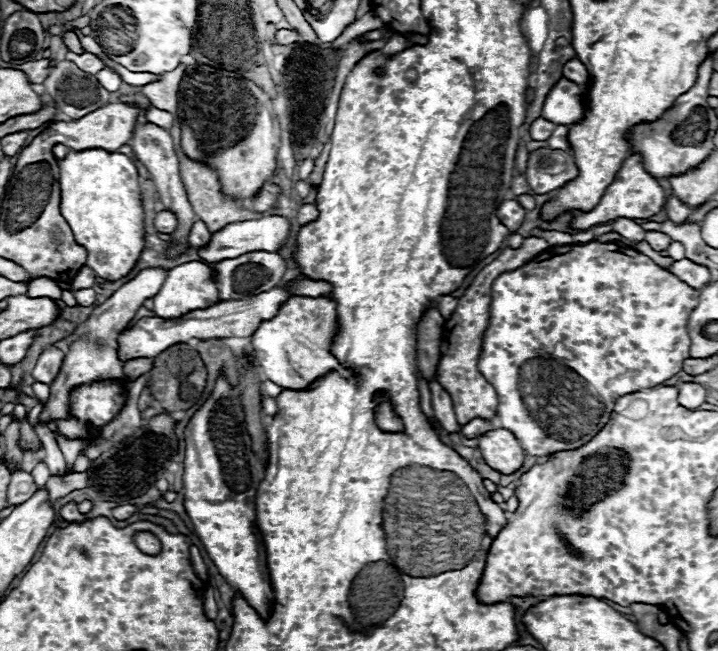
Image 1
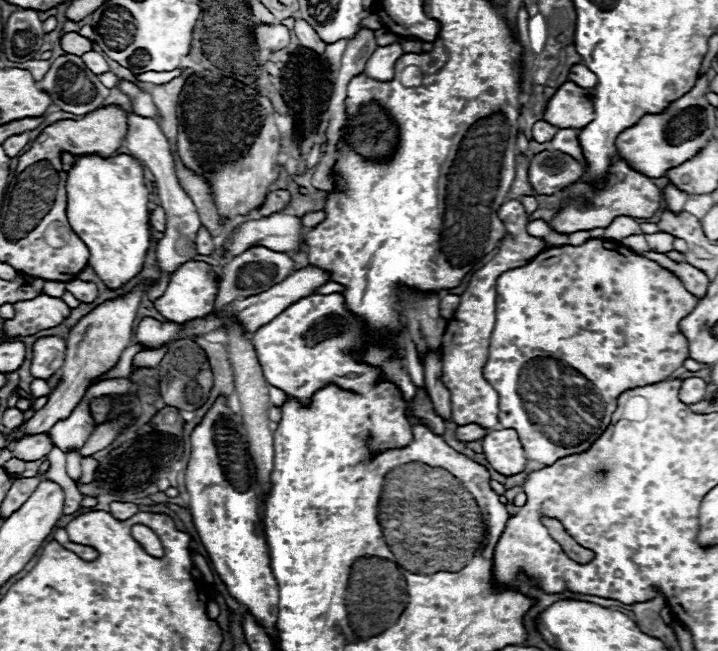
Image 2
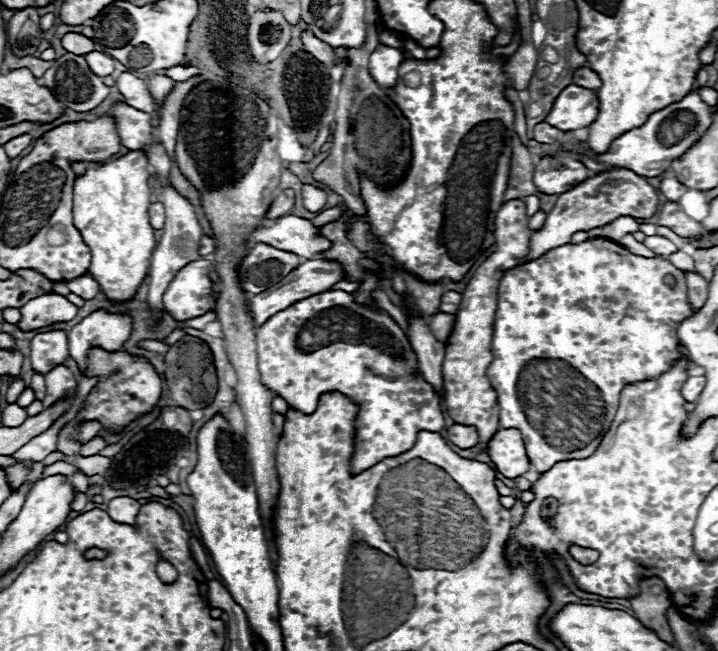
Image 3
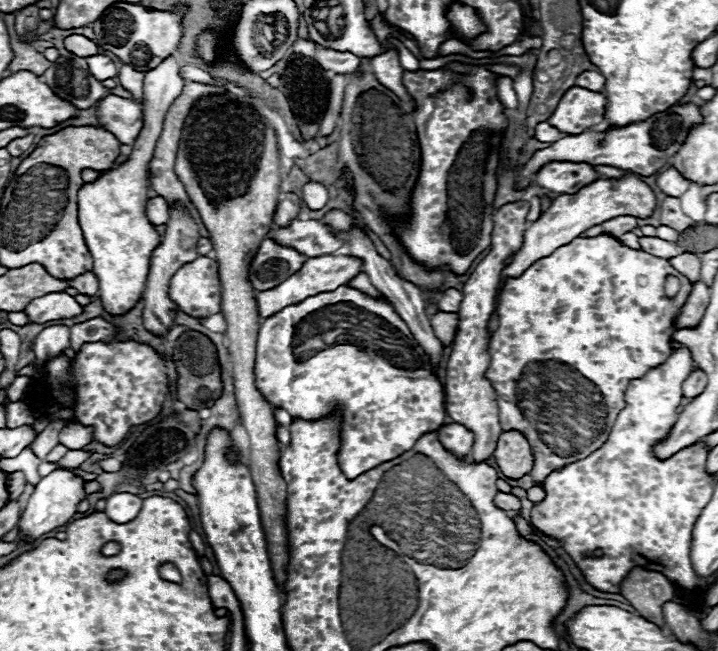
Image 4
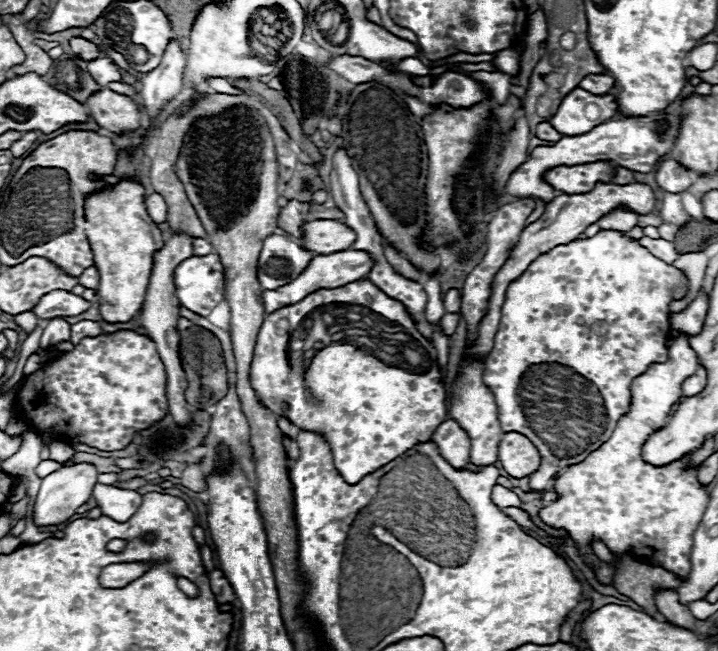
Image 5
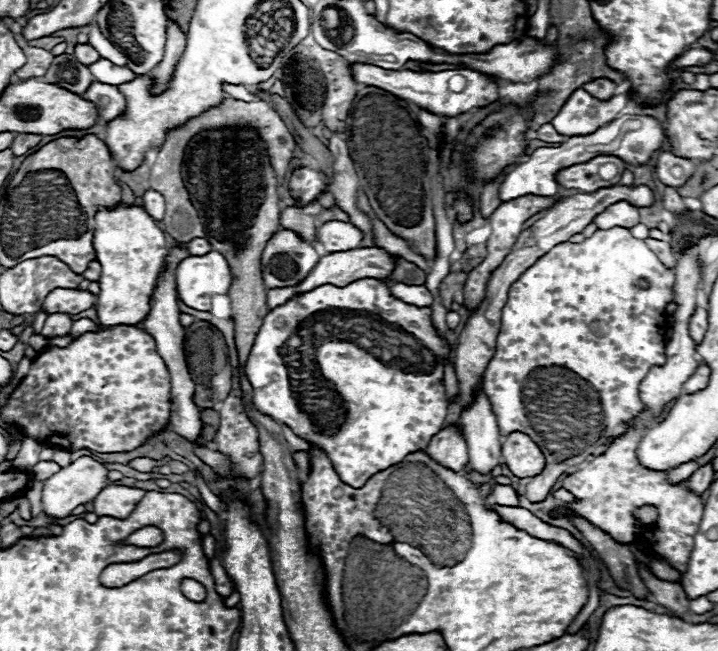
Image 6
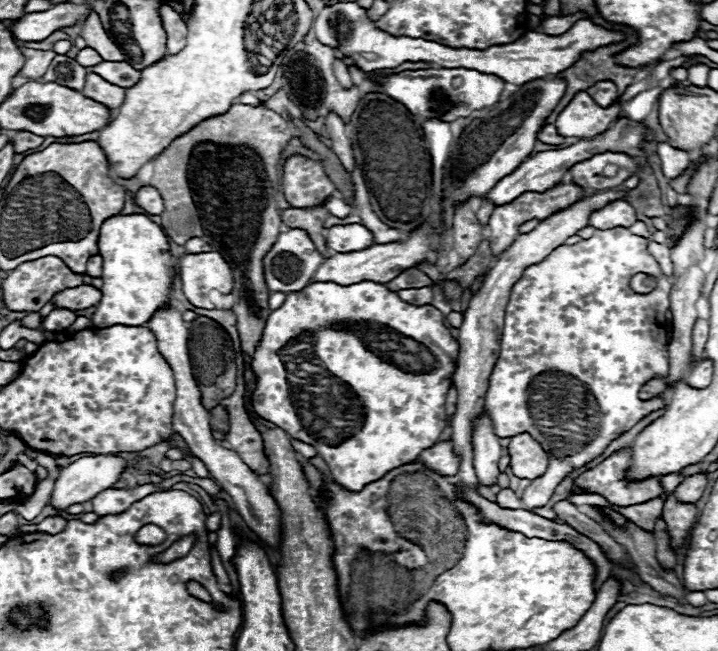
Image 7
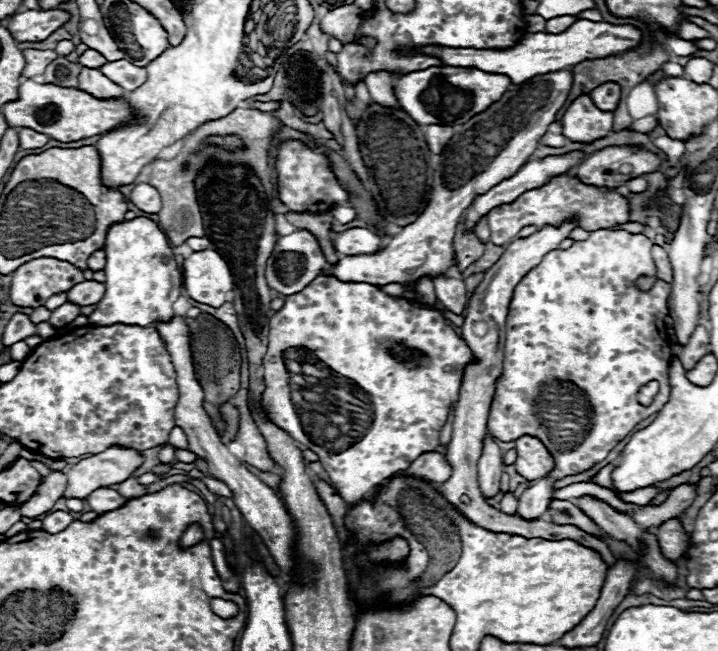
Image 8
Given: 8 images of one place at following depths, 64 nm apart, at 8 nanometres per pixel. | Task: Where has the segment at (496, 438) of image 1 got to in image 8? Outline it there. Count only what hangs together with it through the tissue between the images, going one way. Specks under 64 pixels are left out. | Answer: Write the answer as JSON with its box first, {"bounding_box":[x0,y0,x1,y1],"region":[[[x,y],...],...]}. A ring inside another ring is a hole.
{"bounding_box":[514,436,554,480],"region":[[[522,436],[514,444],[518,450],[518,458],[514,464],[518,474],[526,480],[544,478],[554,470],[554,458],[538,438]]]}

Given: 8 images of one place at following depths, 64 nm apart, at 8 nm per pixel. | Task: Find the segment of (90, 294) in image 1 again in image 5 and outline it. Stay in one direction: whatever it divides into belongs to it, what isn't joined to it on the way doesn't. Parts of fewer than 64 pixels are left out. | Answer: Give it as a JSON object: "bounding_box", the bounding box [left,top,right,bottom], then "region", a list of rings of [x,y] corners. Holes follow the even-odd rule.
{"bounding_box":[78,266,100,288],"region":[[[90,266],[90,268],[86,268],[86,272],[82,272],[82,276],[78,276],[78,278],[80,278],[80,284],[82,284],[82,286],[86,286],[86,288],[98,288],[100,272],[98,272],[96,266]]]}

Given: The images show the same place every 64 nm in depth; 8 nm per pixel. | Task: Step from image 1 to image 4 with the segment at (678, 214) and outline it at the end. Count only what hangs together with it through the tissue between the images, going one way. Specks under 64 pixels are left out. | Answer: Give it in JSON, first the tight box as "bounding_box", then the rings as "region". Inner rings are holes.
{"bounding_box":[656,166,692,196],"region":[[[670,166],[670,168],[666,168],[664,172],[658,174],[656,184],[658,184],[658,188],[660,188],[664,194],[668,194],[668,196],[682,196],[682,194],[690,188],[692,182],[686,180],[674,166]]]}

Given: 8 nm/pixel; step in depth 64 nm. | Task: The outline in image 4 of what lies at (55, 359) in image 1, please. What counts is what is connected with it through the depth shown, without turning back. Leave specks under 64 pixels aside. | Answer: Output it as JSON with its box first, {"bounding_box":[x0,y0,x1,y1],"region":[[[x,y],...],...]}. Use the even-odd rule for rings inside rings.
{"bounding_box":[34,324,70,362],"region":[[[54,324],[54,326],[44,328],[36,336],[36,344],[34,344],[36,362],[48,362],[48,360],[52,360],[64,348],[68,348],[68,342],[70,342],[70,330],[68,330],[68,326]]]}

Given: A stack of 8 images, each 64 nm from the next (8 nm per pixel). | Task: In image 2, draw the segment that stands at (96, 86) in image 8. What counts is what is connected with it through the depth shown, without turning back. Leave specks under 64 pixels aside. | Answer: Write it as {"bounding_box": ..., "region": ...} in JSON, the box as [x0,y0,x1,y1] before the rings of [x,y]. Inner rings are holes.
{"bounding_box":[124,110,200,302],"region":[[[128,110],[126,114],[128,114],[128,132],[126,132],[126,138],[124,138],[124,146],[130,150],[132,156],[142,160],[150,168],[150,172],[154,174],[154,178],[156,178],[154,182],[158,184],[156,186],[158,198],[160,198],[160,204],[166,212],[164,238],[160,238],[158,246],[156,246],[156,262],[158,262],[158,268],[160,268],[160,278],[156,280],[154,286],[150,286],[150,292],[148,292],[148,299],[154,302],[158,296],[164,294],[174,270],[178,270],[182,264],[194,260],[194,256],[198,254],[196,252],[196,234],[200,230],[200,218],[198,218],[198,212],[196,212],[192,200],[186,196],[186,192],[178,184],[170,144],[164,138],[164,134],[160,132],[160,126],[156,124],[156,120],[138,116],[132,110]]]}

